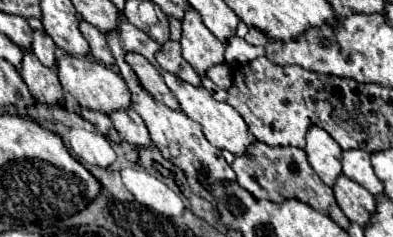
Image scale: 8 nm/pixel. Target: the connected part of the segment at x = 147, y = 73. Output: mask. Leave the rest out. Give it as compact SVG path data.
M126 54L126 62L132 66L132 70L138 74L140 84L162 104L166 104L172 110L180 110L178 100L174 98L174 94L170 92L170 88L164 84L162 72L158 66L150 64L146 58L142 58L140 54Z

